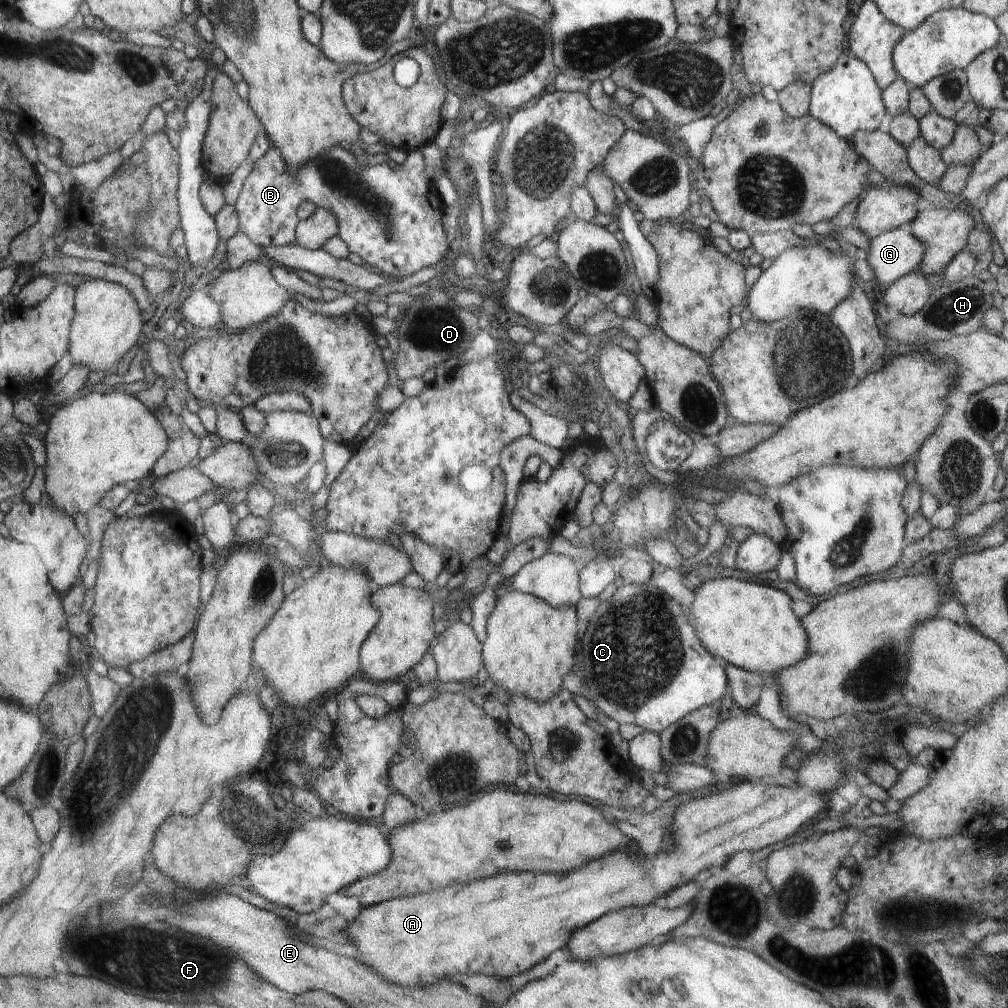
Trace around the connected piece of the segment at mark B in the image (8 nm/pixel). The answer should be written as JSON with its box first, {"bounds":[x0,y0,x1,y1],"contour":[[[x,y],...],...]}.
{"bounds":[235,146,448,281],"contour":[[[333,146],[321,157],[307,161],[305,165],[290,168],[282,152],[276,147],[258,161],[244,181],[235,204],[239,218],[239,230],[254,244],[261,247],[270,245],[296,245],[296,227],[300,221],[298,210],[306,200],[323,207],[335,215],[339,236],[349,244],[350,252],[356,252],[364,264],[378,268],[382,275],[394,281],[402,281],[404,276],[416,274],[426,266],[435,266],[448,252],[448,238],[442,228],[442,200],[438,190],[432,186],[431,178],[426,175],[426,163],[422,153],[412,151],[401,165],[390,161],[359,163],[359,156],[346,146]]]}

